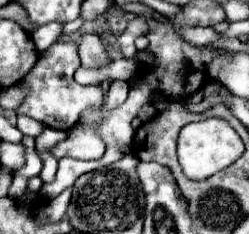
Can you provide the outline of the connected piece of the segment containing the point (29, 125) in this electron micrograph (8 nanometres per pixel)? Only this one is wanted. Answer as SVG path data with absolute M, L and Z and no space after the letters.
M17 116L17 128L24 136L36 138L44 130L44 124L40 124L38 120L34 120L28 116Z

